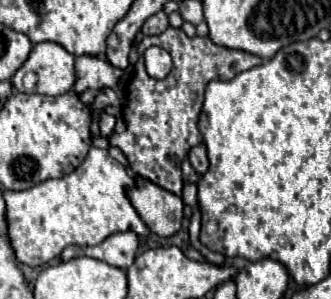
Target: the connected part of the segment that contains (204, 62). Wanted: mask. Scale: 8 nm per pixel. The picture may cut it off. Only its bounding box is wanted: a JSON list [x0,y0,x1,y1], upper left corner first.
[110,27,262,195]

